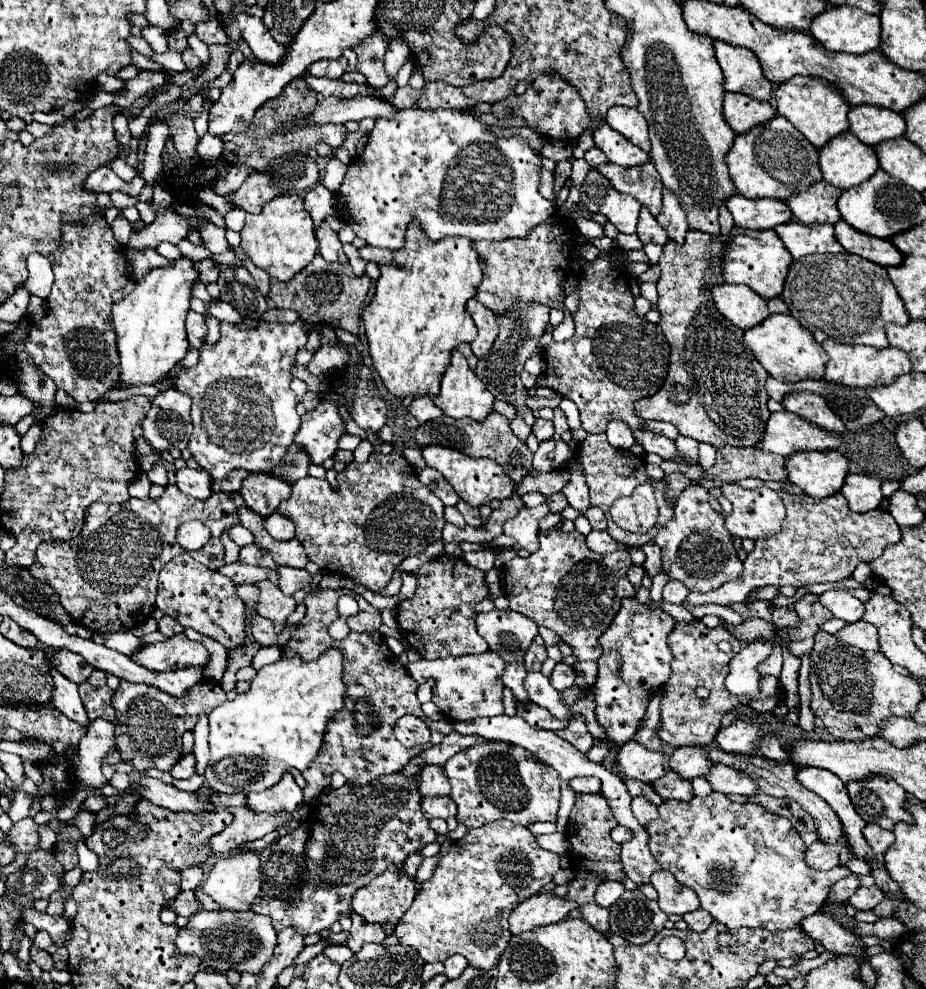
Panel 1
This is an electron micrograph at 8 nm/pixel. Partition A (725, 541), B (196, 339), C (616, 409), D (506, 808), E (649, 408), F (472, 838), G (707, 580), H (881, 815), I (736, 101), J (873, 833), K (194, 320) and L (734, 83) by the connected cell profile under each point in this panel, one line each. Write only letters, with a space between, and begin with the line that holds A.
A G
B K
C
D
E
F
H
I
J
L

